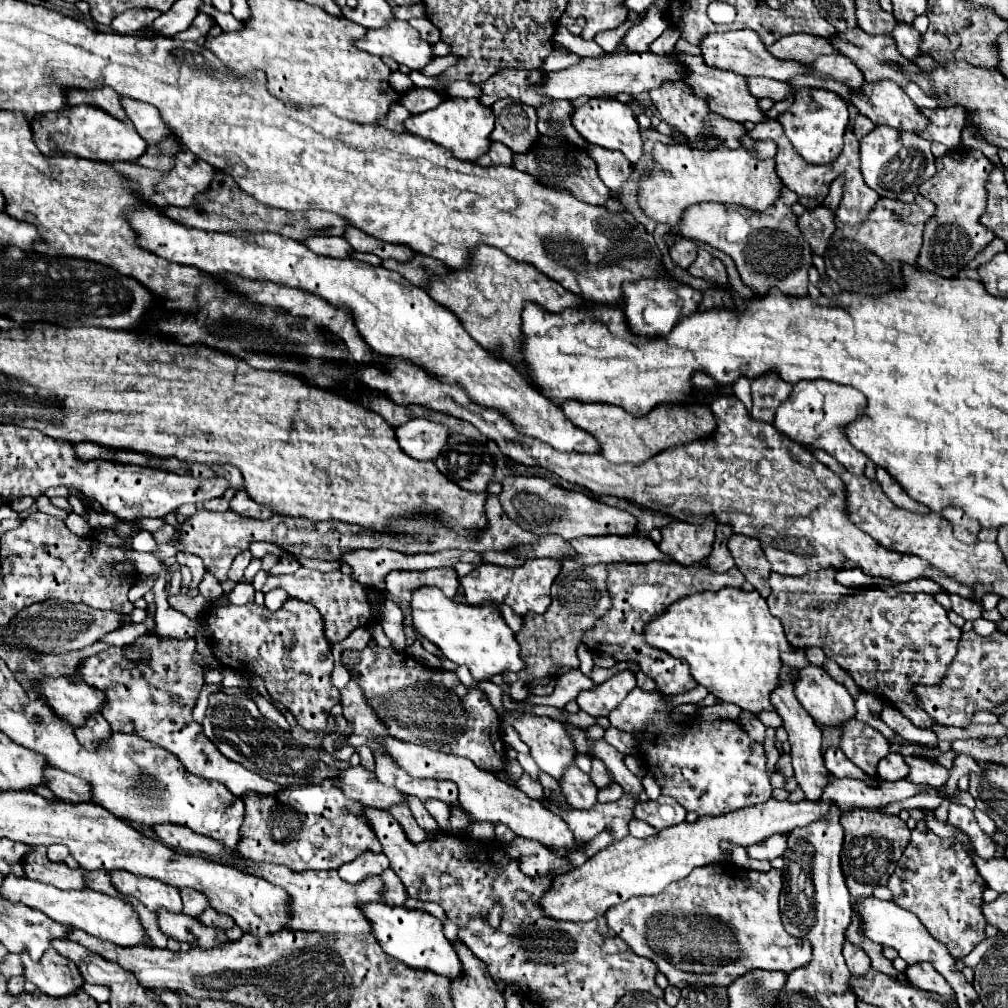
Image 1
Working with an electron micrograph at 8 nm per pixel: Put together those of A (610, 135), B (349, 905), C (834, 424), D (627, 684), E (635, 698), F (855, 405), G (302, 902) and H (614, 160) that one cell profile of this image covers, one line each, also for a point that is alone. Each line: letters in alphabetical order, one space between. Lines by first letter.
A
B G
C F
D
E
H

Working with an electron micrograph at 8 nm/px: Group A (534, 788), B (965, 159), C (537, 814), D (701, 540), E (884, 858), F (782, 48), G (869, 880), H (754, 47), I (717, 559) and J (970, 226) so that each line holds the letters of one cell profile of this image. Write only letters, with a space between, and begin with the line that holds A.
A
B J
C
D
E G
F
H
I

